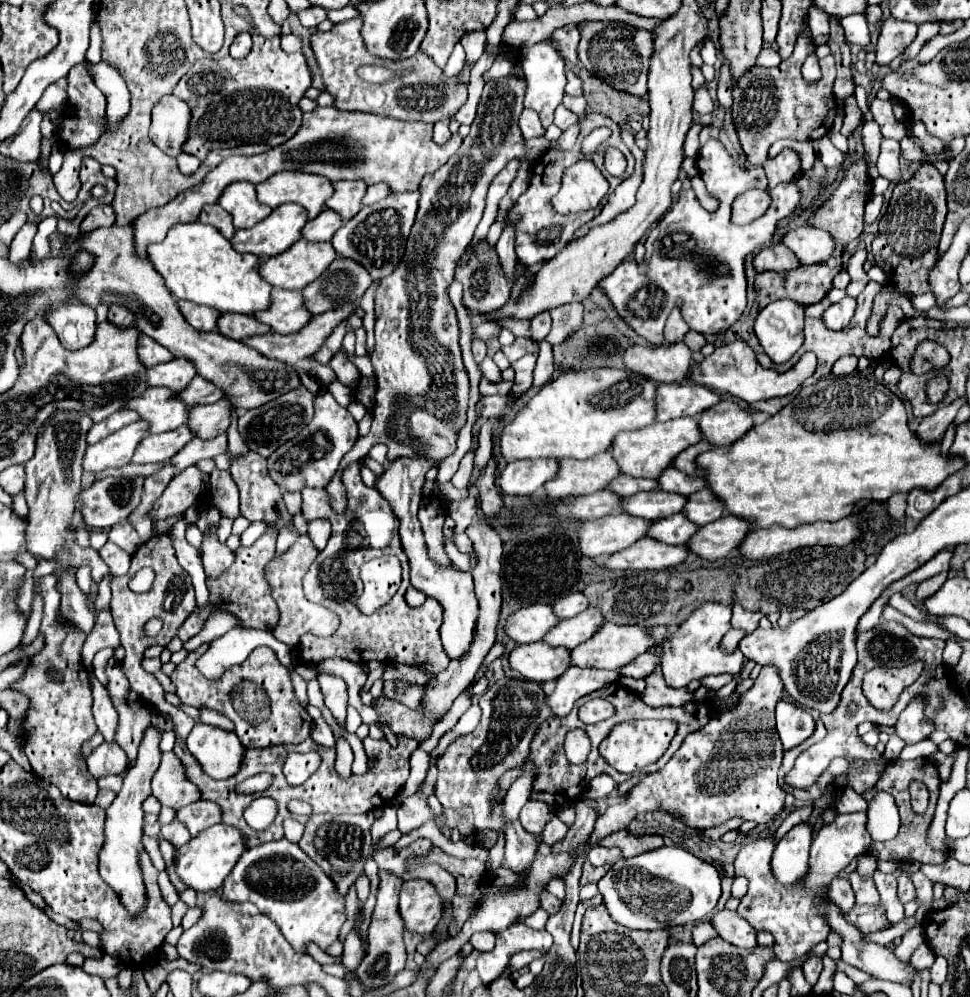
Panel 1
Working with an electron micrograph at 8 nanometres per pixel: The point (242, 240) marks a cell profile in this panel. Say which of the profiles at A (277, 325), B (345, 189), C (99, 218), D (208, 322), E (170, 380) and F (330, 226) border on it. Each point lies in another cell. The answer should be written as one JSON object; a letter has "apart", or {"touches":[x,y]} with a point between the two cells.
{"A":"apart","B":"apart","C":"apart","D":"apart","E":"apart","F":{"touches":[302,228]}}

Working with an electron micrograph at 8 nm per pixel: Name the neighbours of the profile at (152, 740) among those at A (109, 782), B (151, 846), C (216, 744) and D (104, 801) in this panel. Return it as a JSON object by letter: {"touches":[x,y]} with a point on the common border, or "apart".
{"A":{"touches":[121,784]},"B":{"touches":[142,842]},"C":"apart","D":{"touches":[112,801]}}

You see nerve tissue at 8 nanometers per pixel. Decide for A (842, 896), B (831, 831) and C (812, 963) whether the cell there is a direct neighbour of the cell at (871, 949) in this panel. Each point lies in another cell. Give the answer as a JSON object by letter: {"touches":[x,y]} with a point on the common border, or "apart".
{"A":{"touches":[836,905]},"B":{"touches":[826,918]},"C":"apart"}

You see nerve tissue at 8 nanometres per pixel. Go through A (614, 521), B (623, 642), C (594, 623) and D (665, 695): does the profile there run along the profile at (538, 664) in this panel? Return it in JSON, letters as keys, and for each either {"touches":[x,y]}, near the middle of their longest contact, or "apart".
{"A":"apart","B":{"touches":[569,657]},"C":{"touches":[555,646]},"D":"apart"}

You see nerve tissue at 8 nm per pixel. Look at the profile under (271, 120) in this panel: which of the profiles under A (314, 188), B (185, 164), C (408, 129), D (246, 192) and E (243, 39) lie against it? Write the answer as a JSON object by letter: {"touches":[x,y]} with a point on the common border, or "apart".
{"A":"apart","B":{"touches":[192,155]},"C":{"touches":[293,134]},"D":"apart","E":{"touches":[247,54]}}

